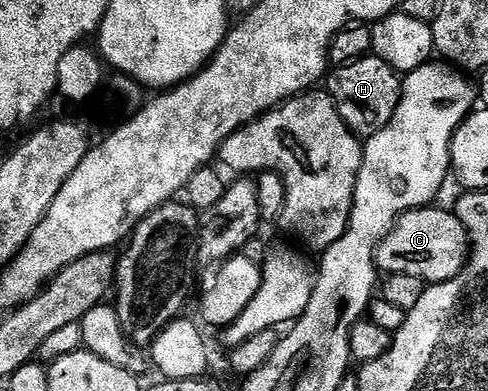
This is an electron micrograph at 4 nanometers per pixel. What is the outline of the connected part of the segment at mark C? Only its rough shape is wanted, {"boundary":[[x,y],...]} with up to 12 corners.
{"boundary":[[454,211],[404,212],[375,248],[380,273],[428,285],[467,265]]}

